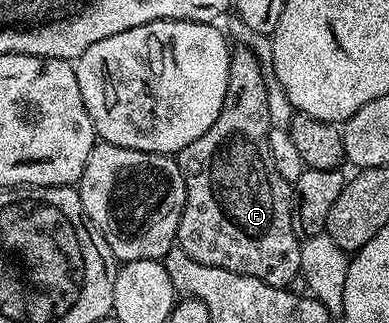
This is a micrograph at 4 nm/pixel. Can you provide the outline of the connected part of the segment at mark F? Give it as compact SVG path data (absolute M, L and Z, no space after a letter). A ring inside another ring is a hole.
M237 48L229 59L229 91L219 120L199 136L181 153L176 155L177 166L185 177L185 207L179 220L176 245L191 260L215 268L227 268L243 276L255 276L272 286L288 287L298 281L301 272L302 239L295 229L295 190L279 172L271 160L268 114L270 83L265 82L261 71L263 62L251 49Z

